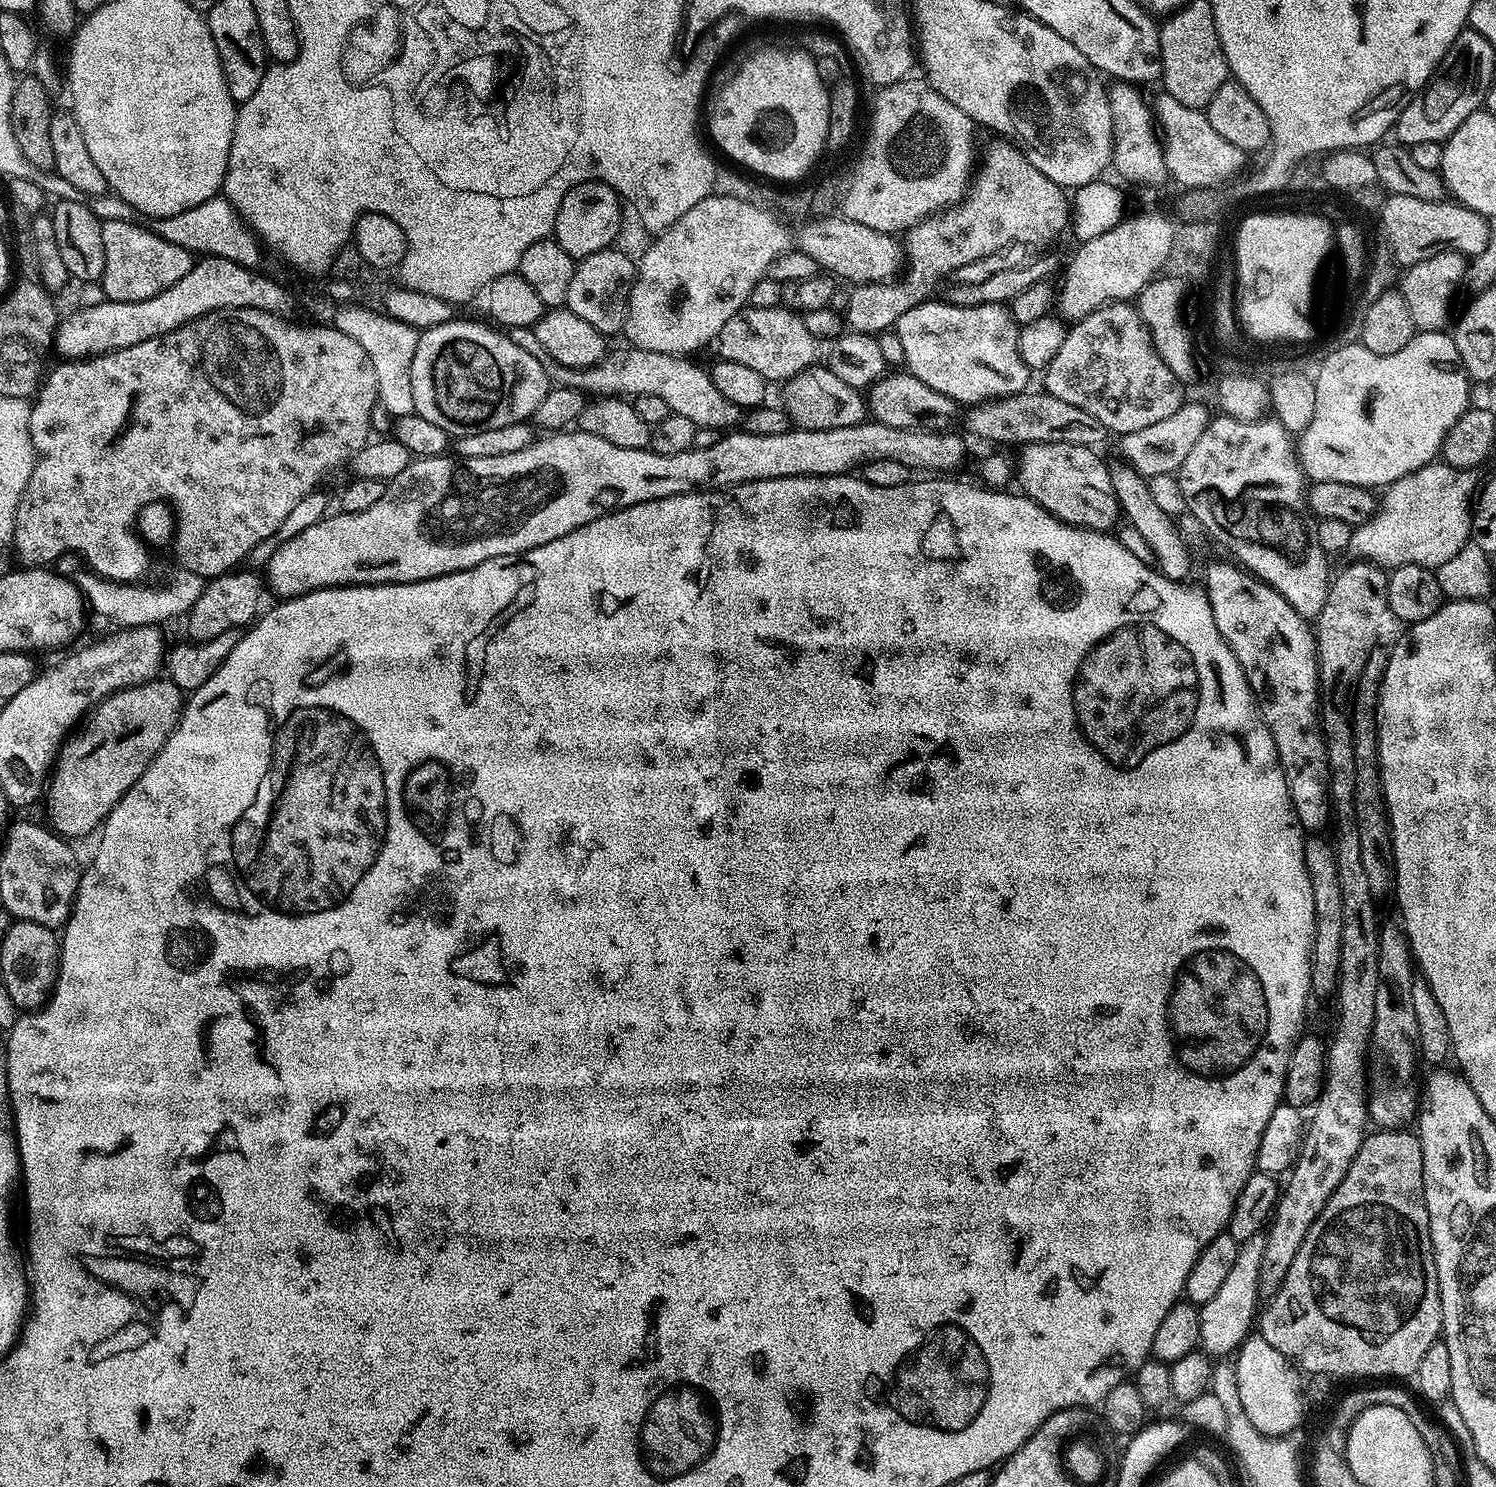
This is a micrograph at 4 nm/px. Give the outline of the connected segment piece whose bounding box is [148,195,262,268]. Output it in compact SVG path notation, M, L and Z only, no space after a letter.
M223 195L207 199L199 206L192 206L170 218L152 218L148 227L159 237L182 246L188 252L197 255L208 255L229 258L247 268L259 267L262 258L261 241L251 225L240 215L240 212Z

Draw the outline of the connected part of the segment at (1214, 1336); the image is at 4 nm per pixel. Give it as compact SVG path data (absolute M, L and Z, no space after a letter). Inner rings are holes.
M1258 1235L1240 1244L1238 1258L1234 1258L1234 1266L1230 1269L1230 1274L1226 1274L1222 1287L1214 1293L1214 1298L1199 1305L1199 1347L1213 1358L1231 1357L1253 1331L1254 1321L1258 1316L1258 1305L1262 1300L1260 1275L1264 1269L1264 1251L1266 1250L1264 1239L1263 1235Z

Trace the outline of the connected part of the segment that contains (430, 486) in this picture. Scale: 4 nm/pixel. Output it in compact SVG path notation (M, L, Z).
M865 422L854 426L838 426L838 430L810 430L809 428L792 427L790 431L782 434L750 434L743 430L732 430L721 435L714 446L698 448L693 446L682 454L658 454L648 448L642 450L625 450L623 446L610 446L610 442L605 442L603 438L597 438L594 434L586 434L579 430L561 430L548 435L540 440L535 439L526 450L517 450L515 454L498 454L498 458L470 458L459 454L445 454L443 456L422 456L413 459L411 464L402 470L393 480L387 481L382 498L374 502L366 510L358 514L337 511L328 514L324 519L315 522L303 530L297 537L282 545L276 553L271 556L266 565L266 584L269 589L277 592L277 597L291 598L301 596L307 592L313 592L319 588L330 588L333 586L351 586L353 584L409 584L410 582L422 582L435 576L445 576L451 572L461 572L470 570L490 558L502 558L503 556L520 556L524 552L534 550L538 546L546 546L546 542L554 542L554 538L562 538L562 534L570 534L570 530L578 530L578 526L586 526L586 522L594 522L602 518L608 512L615 512L617 508L629 508L642 502L650 502L658 498L670 498L678 494L687 492L699 492L701 490L723 490L731 488L734 484L745 484L746 482L758 482L759 480L769 480L770 478L790 478L791 476L843 476L859 469L861 465L870 462L878 462L881 458L891 458L893 462L902 462L902 466L913 470L919 470L924 474L952 474L956 467L964 460L964 440L956 436L955 431L950 432L923 432L917 428L899 428L898 426L886 426L875 422Z

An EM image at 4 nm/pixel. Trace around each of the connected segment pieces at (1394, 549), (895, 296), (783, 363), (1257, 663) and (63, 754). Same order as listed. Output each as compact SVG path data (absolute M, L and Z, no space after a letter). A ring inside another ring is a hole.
M1433 462L1395 480L1383 493L1375 516L1353 531L1355 555L1385 570L1407 569L1409 564L1433 570L1442 566L1472 535L1472 509L1478 492L1478 480L1476 484L1472 476L1469 469Z
M1000 143L998 150L991 154L986 167L977 175L975 184L968 195L959 204L929 216L920 224L908 229L906 233L906 272L908 277L897 282L883 284L861 284L853 287L849 294L849 306L846 311L846 324L853 332L879 334L895 329L898 318L906 314L906 310L914 310L914 306L925 303L928 296L936 288L936 283L943 276L951 277L956 269L966 266L966 262L978 262L978 258L986 258L986 254L994 254L994 250L1002 250L1002 246L1010 246L1013 242L1022 242L1035 246L1039 240L1048 240L1070 224L1070 200L1065 189L1059 184L1050 182L1038 166L1034 166L1024 157L1024 153L1011 143Z
M745 306L738 314L734 314L734 318L730 318L730 322L726 322L726 326L722 326L714 348L720 351L719 359L751 366L753 370L758 370L758 374L762 374L764 380L787 382L817 363L816 355L819 354L822 344L814 338L814 334L810 334L810 330L806 330L803 317L798 312L791 312L788 306Z
M1224 560L1205 570L1202 583L1218 634L1222 634L1234 658L1238 658L1264 725L1274 738L1298 822L1305 830L1323 829L1320 827L1330 820L1329 774L1326 742L1320 733L1320 683L1313 629L1278 590Z
M167 678L148 680L145 684L131 684L129 688L119 688L105 700L100 701L81 719L78 727L60 745L55 761L46 781L46 795L42 805L48 811L47 827L57 836L76 842L79 836L88 836L103 825L104 819L114 810L114 806L142 778L146 766L162 750L162 746L176 729L186 703L185 693Z

